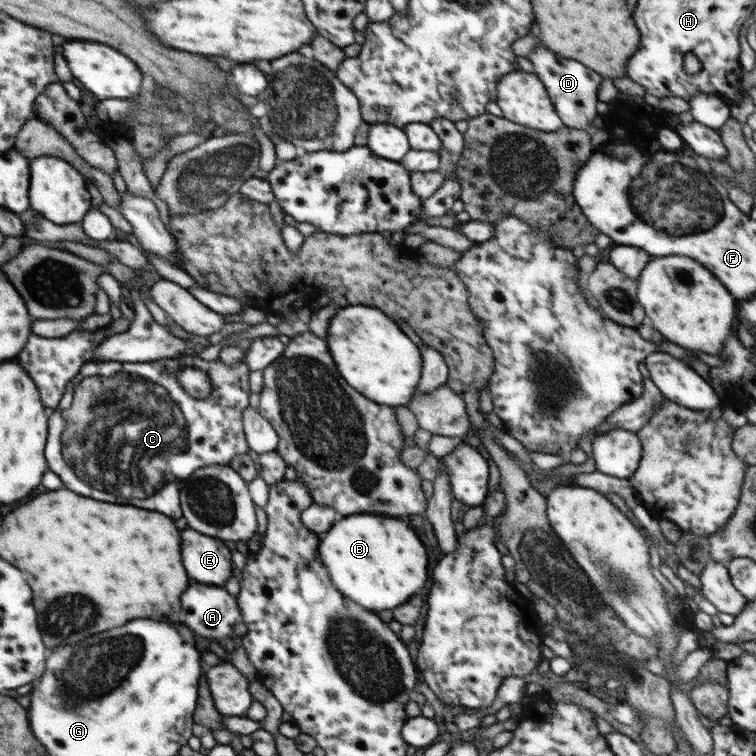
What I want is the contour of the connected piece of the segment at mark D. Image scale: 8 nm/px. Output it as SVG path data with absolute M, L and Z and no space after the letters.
M540 44L532 50L532 53L527 58L534 65L536 76L540 79L540 82L544 83L555 111L565 124L565 127L591 134L593 130L592 122L597 115L596 104L599 101L596 90L598 90L598 86L602 82L602 76L596 74L590 68L584 68L580 62L566 60L566 58L560 58L560 56L548 52Z

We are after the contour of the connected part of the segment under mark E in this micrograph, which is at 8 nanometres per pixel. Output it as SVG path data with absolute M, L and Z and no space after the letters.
M180 530L182 560L191 580L224 586L232 577L232 552L224 541L200 534L195 530Z

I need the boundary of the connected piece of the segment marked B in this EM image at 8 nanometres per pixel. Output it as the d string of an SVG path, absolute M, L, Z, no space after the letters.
M356 514L337 519L332 528L320 535L318 550L336 590L372 612L404 604L428 578L424 544L410 525L386 514Z

